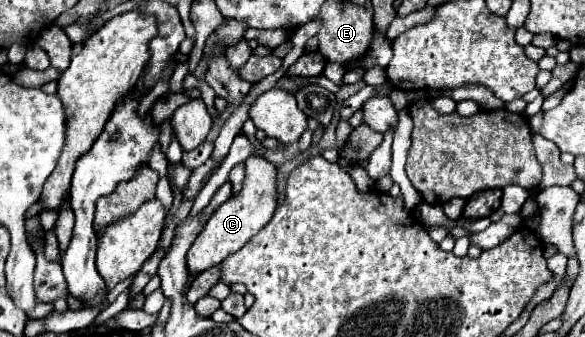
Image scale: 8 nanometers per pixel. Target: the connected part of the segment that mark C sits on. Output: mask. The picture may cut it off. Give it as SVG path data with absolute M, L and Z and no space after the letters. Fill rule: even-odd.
M250 157L246 161L246 179L244 179L242 193L222 203L210 215L206 229L202 229L202 233L196 237L194 245L190 247L186 255L188 273L190 275L202 273L214 265L220 265L230 253L236 253L250 237L254 237L254 233L262 229L262 225L266 225L266 221L270 221L276 205L278 205L276 203L276 167L264 157Z

